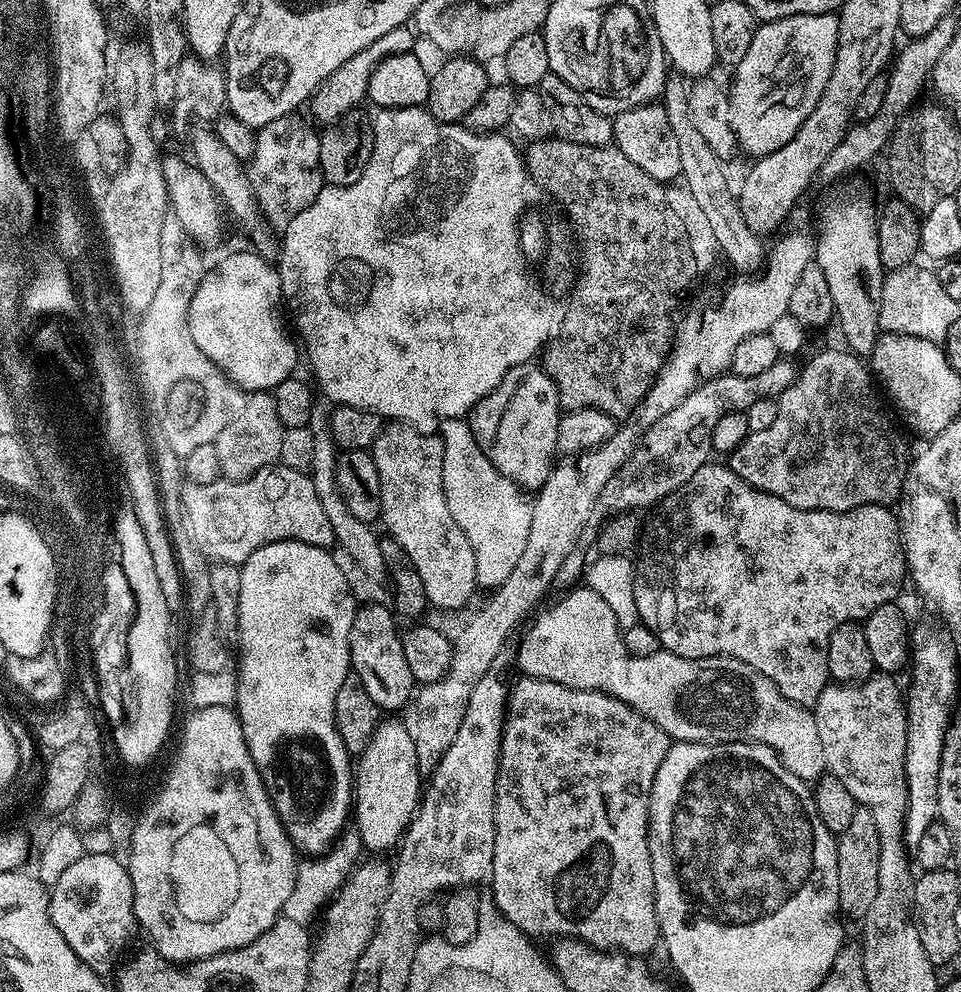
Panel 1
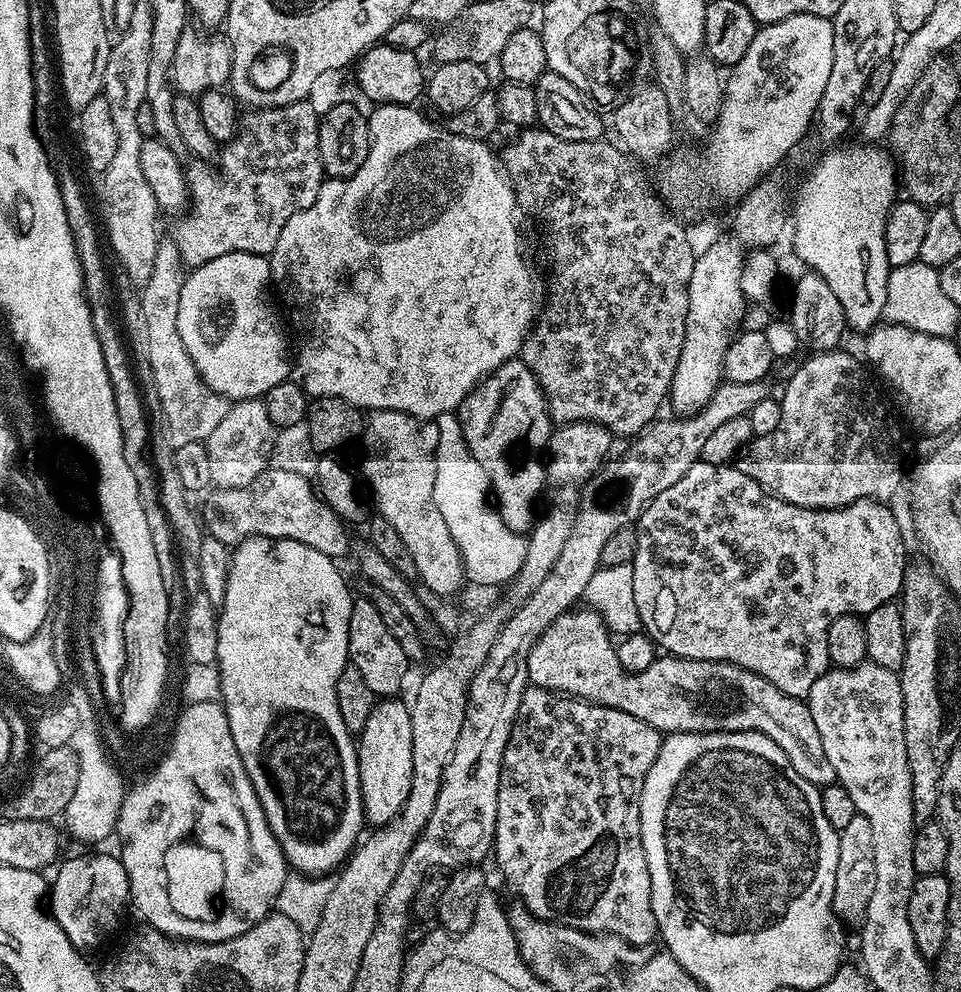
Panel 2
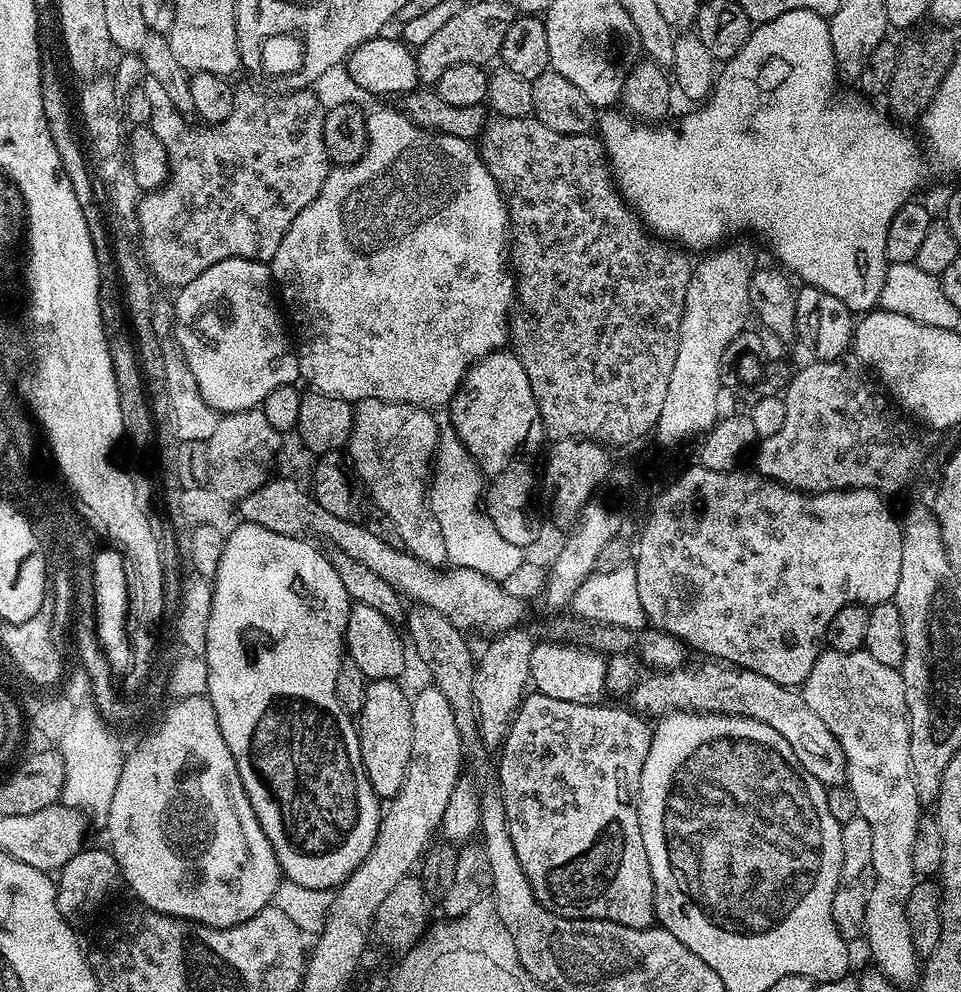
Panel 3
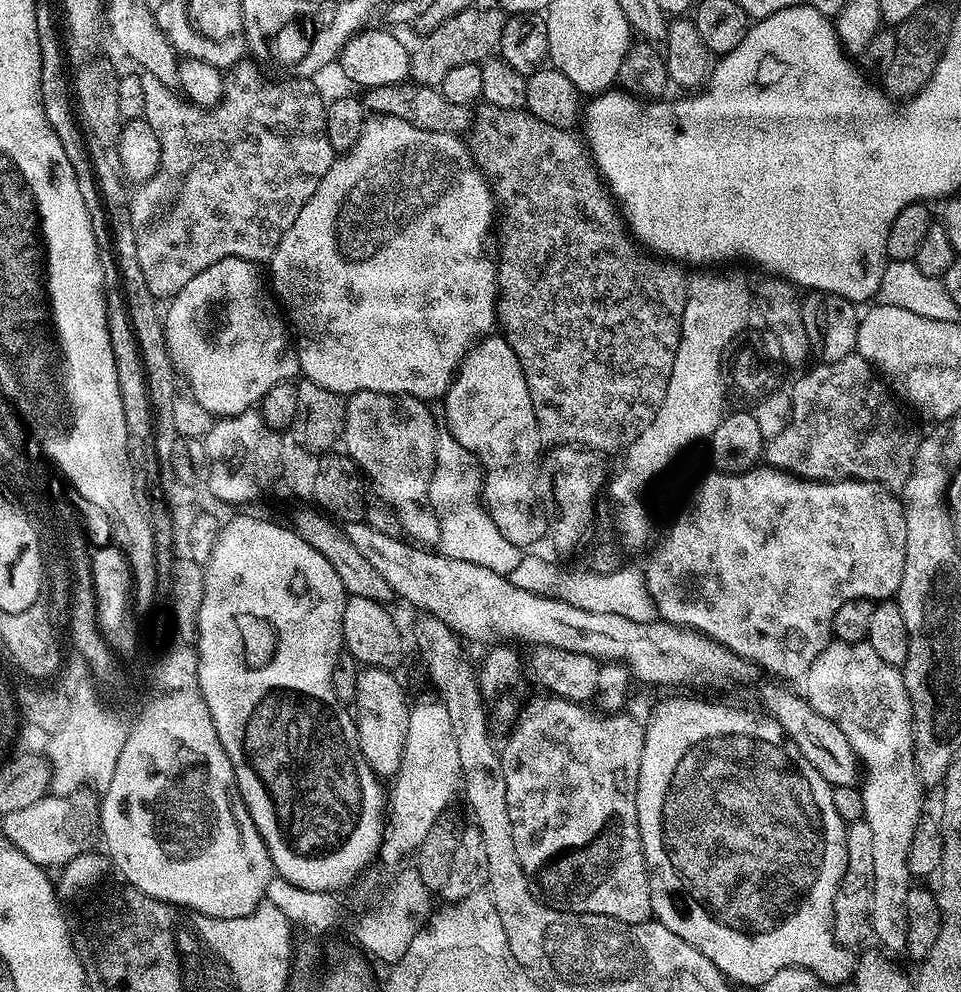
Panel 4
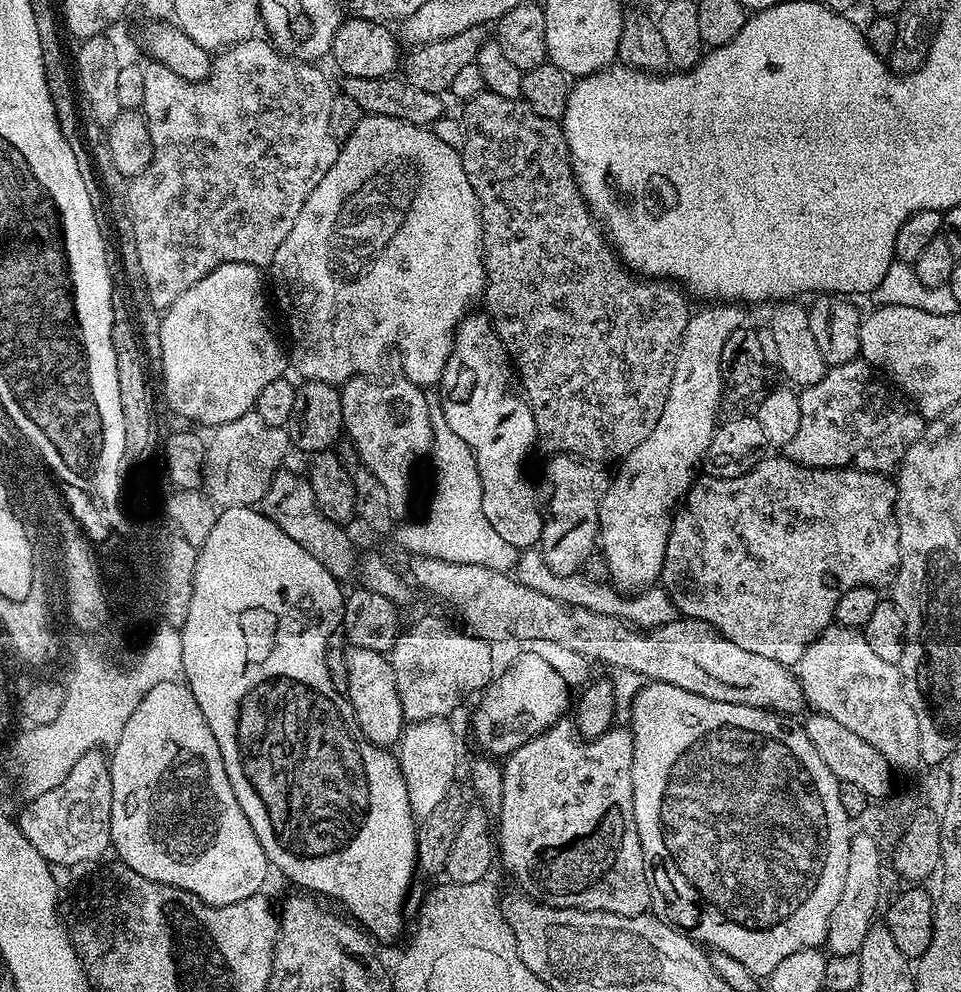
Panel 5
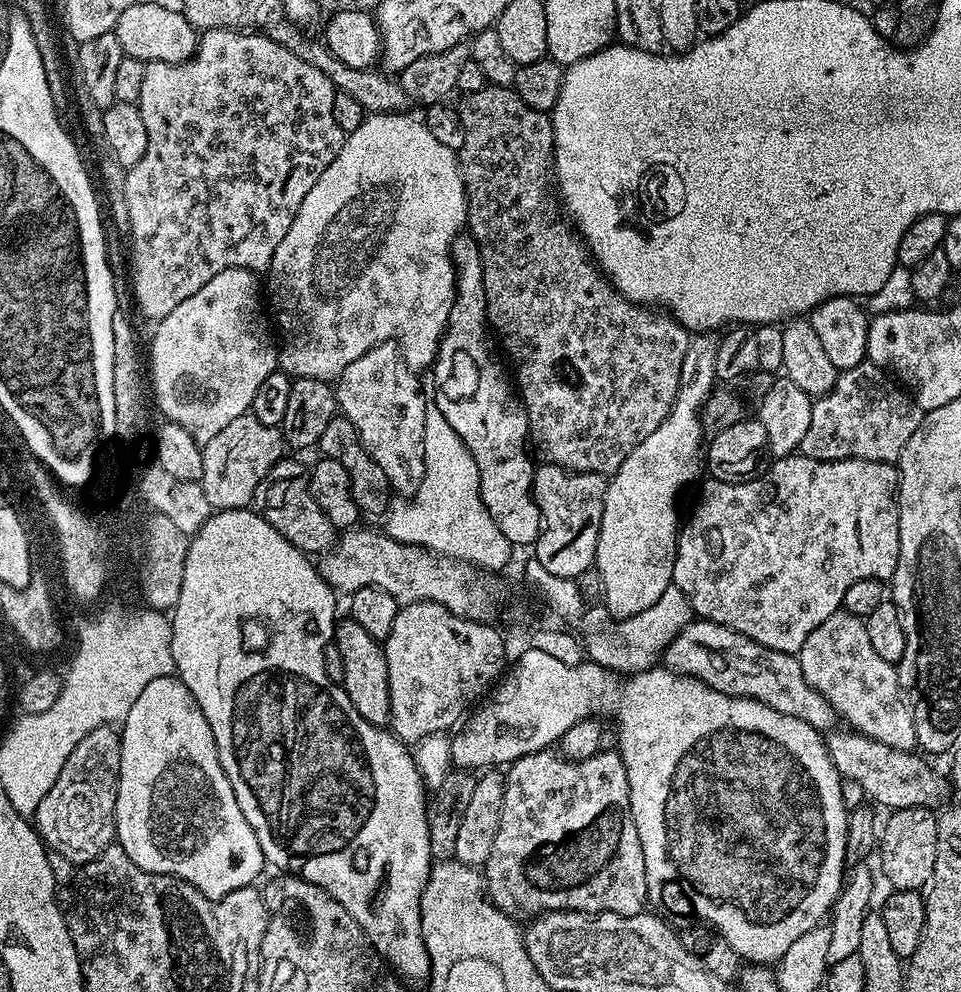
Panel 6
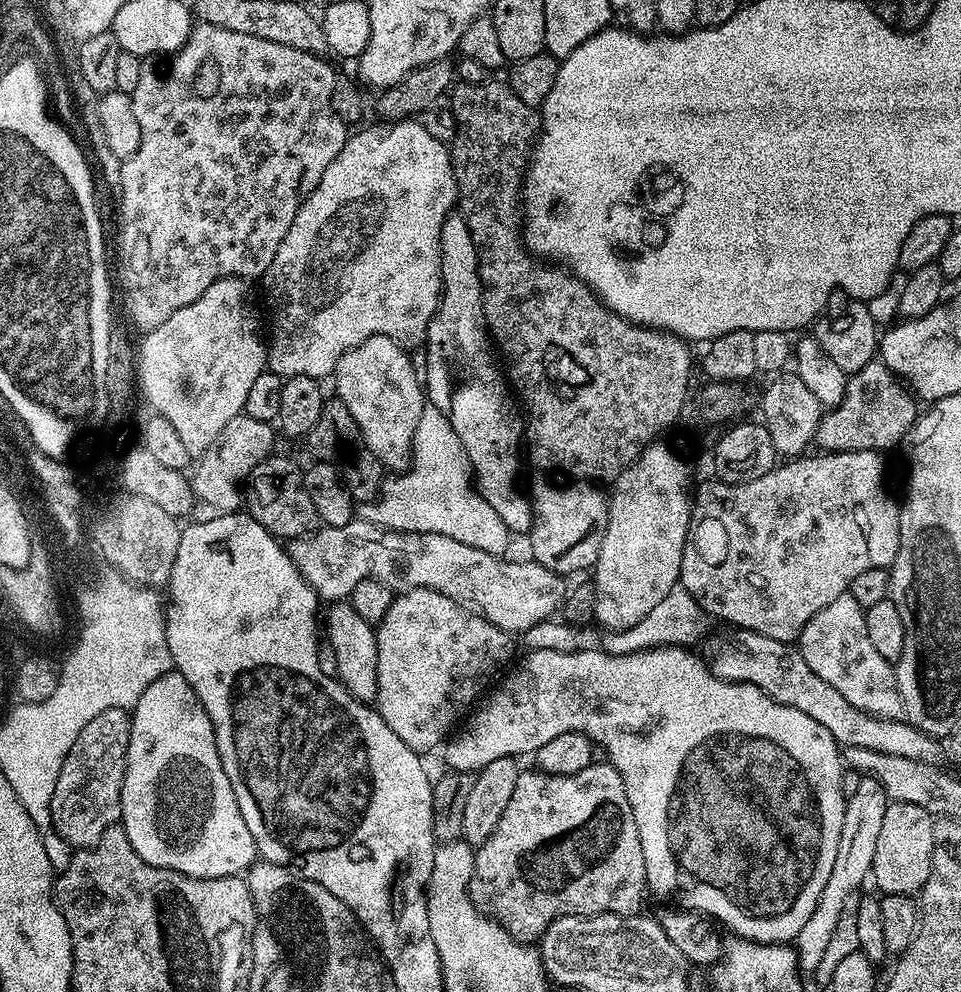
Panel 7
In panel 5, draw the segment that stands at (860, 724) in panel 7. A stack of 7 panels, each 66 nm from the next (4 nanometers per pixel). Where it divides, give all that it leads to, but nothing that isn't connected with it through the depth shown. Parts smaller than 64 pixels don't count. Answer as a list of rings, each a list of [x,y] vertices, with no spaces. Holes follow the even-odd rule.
[[[418,556],[411,562],[411,583],[417,589],[420,587],[422,591],[429,592],[434,599],[449,604],[456,611],[455,619],[473,636],[483,640],[545,640],[546,643],[557,644],[576,656],[601,660],[612,668],[637,672],[638,675],[645,676],[643,679],[648,682],[666,682],[670,686],[682,686],[682,690],[690,690],[690,694],[698,694],[702,698],[714,698],[714,702],[734,702],[742,706],[767,708],[777,714],[800,712],[806,708],[804,691],[797,673],[789,665],[774,662],[774,658],[765,658],[762,654],[750,654],[750,650],[742,650],[742,646],[730,642],[730,638],[723,636],[717,628],[712,628],[701,620],[677,618],[669,624],[663,624],[661,628],[637,630],[618,616],[594,614],[594,610],[558,602],[550,598],[550,594],[538,594],[538,590],[522,586],[522,582],[518,582],[515,575],[507,572],[495,572],[486,566],[446,562],[429,556]]]

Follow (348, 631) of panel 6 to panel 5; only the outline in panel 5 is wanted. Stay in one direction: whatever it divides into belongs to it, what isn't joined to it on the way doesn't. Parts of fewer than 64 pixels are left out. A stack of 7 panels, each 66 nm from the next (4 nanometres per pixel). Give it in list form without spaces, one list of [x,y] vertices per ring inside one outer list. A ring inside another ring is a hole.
[[[349,647],[350,682],[346,693],[362,734],[371,744],[391,749],[399,745],[406,721],[402,714],[402,698],[398,698],[398,682],[394,682],[394,666],[387,655],[374,650]]]

